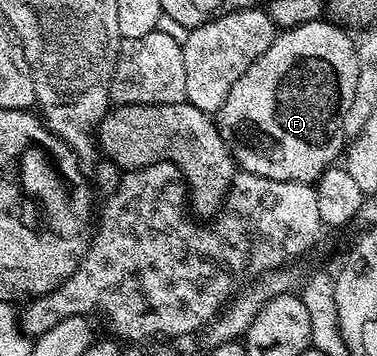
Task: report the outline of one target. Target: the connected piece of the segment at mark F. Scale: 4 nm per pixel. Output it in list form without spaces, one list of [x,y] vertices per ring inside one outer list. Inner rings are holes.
[[[329,19],[308,21],[302,25],[297,25],[294,29],[278,32],[277,36],[273,38],[271,47],[267,47],[267,51],[263,51],[263,55],[259,55],[259,59],[255,59],[255,63],[251,63],[251,67],[247,67],[247,71],[243,71],[243,75],[239,75],[239,79],[235,79],[235,87],[231,87],[231,91],[227,91],[227,99],[221,110],[216,113],[215,120],[217,130],[221,132],[221,138],[229,144],[229,149],[233,153],[233,160],[244,172],[263,175],[263,179],[316,183],[323,175],[323,171],[342,156],[347,145],[343,119],[347,115],[347,110],[351,108],[351,99],[355,99],[355,83],[359,79],[357,47],[354,38],[352,36],[349,38],[344,32],[348,33],[340,24]]]

